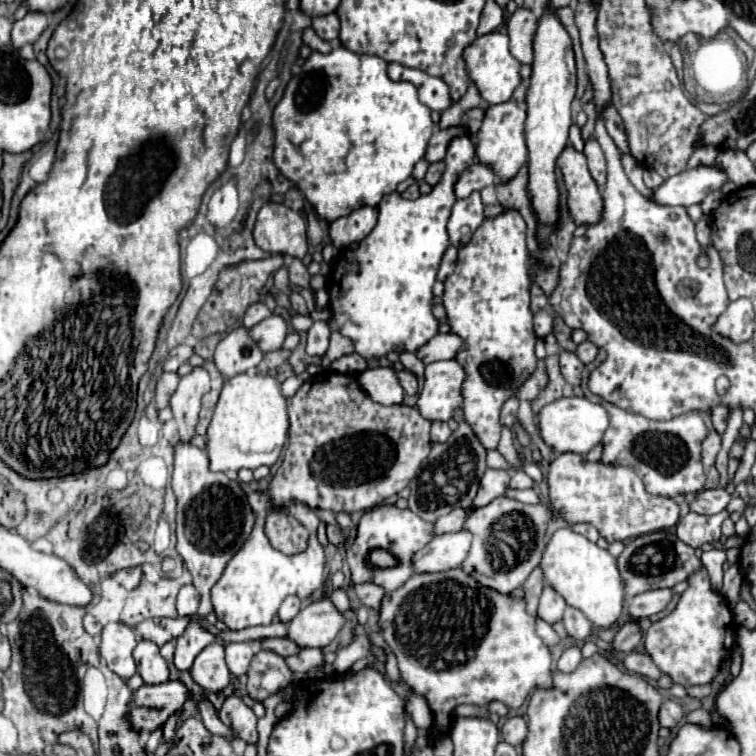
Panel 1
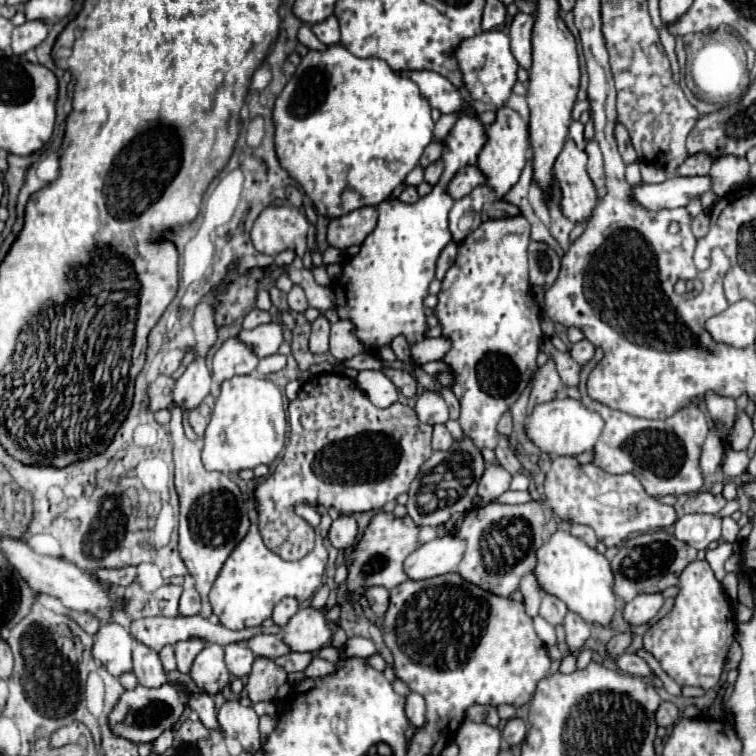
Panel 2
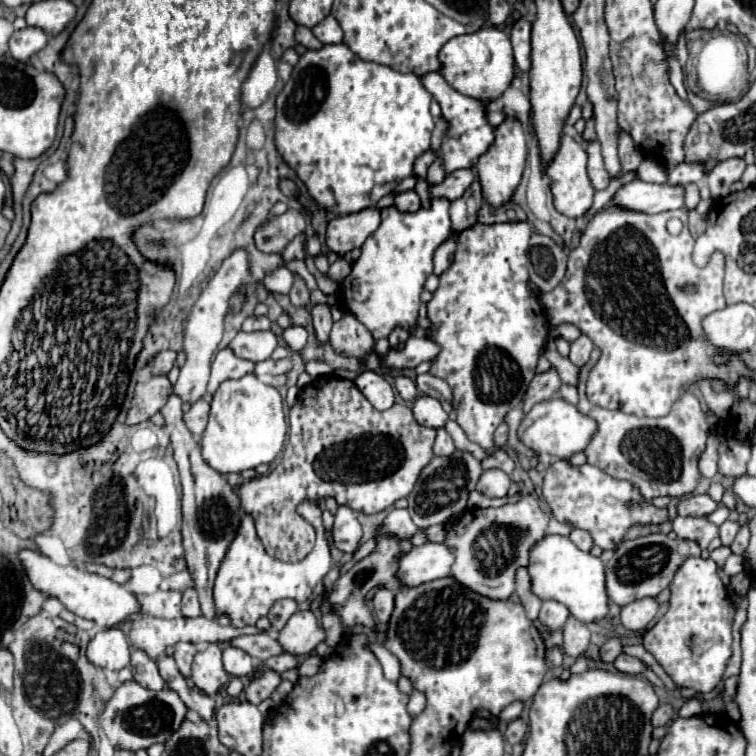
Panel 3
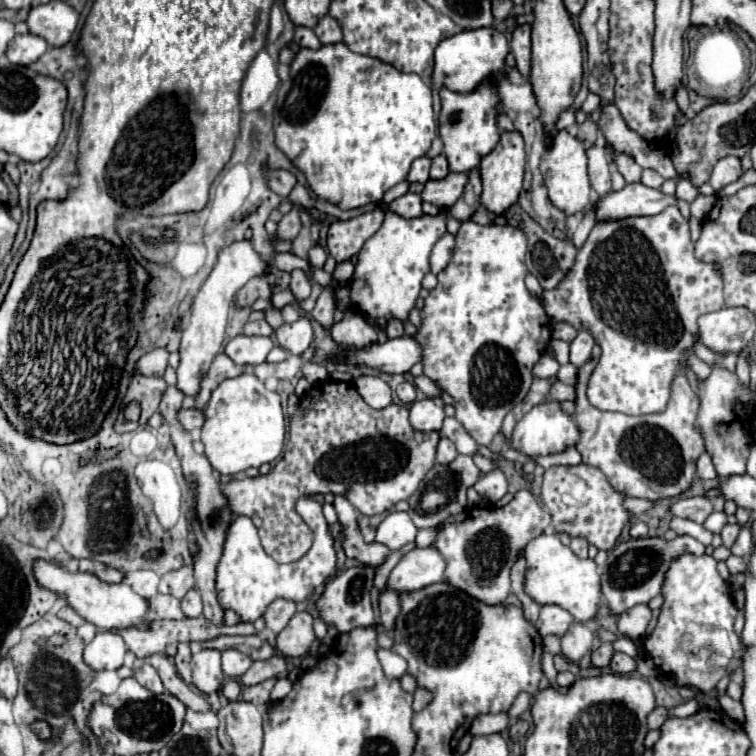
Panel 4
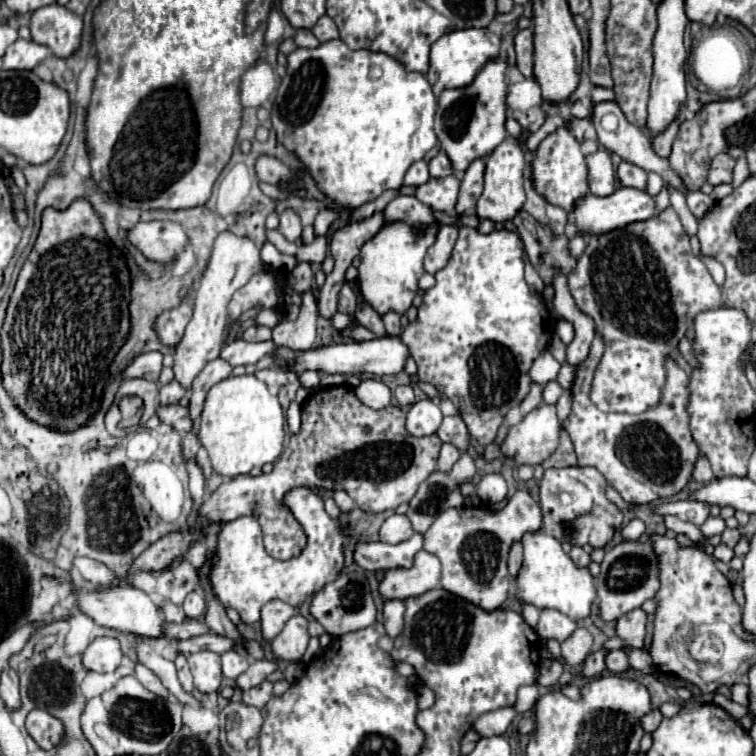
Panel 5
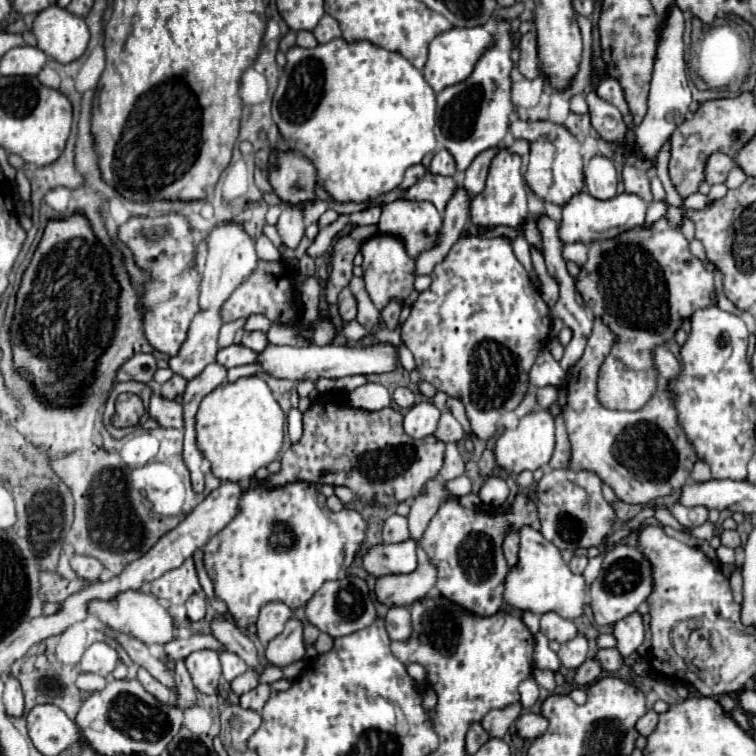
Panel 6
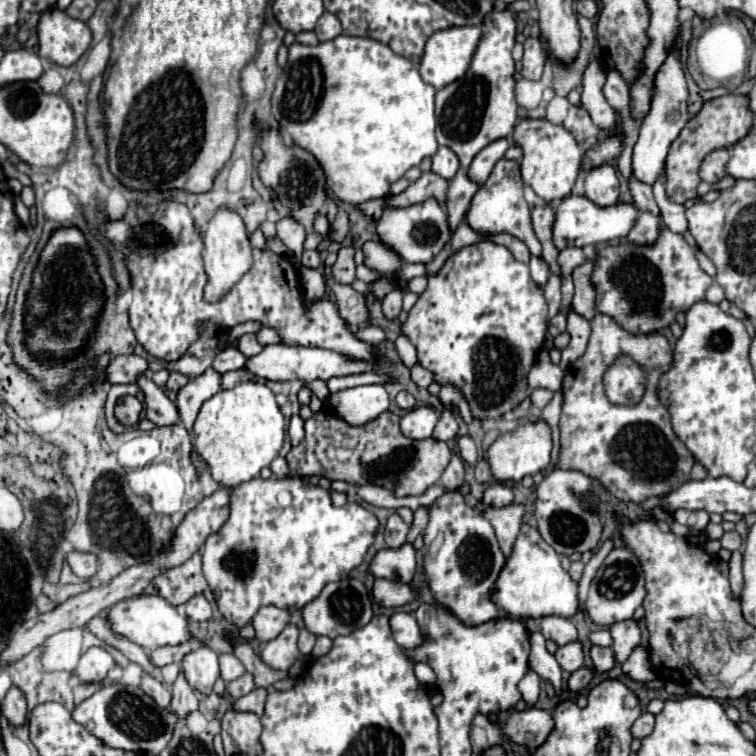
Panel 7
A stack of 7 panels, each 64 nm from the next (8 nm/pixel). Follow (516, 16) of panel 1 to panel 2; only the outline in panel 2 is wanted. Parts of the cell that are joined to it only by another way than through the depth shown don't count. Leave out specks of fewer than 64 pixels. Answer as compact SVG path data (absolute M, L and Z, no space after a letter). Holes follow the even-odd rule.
M518 12L510 24L510 48L516 58L516 62L522 68L530 68L532 64L532 26L534 26L534 16Z

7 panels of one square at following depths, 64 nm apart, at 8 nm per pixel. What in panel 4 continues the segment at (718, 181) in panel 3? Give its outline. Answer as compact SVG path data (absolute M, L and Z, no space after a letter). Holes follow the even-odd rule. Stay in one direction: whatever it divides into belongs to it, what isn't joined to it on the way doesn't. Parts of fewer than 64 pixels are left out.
M726 156L722 160L716 162L714 170L712 170L712 176L710 176L710 186L714 188L714 194L718 196L718 192L728 186L730 182L736 182L738 178L742 176L742 164L740 164L740 158L736 156Z

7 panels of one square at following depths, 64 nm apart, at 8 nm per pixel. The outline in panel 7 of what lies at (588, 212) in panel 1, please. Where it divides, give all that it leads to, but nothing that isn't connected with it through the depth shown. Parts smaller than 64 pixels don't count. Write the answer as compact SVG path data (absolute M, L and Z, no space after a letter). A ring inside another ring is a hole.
M526 118L516 124L512 138L514 138L514 144L522 146L524 150L524 156L520 162L524 184L528 184L544 202L562 200L572 194L574 182L580 174L582 152L574 136L564 126L556 126L548 120Z

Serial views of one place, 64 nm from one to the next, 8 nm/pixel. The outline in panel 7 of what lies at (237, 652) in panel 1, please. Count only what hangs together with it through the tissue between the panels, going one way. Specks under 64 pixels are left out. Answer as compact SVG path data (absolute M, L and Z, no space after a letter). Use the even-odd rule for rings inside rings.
M220 654L220 674L224 682L232 682L244 674L244 666L234 654Z

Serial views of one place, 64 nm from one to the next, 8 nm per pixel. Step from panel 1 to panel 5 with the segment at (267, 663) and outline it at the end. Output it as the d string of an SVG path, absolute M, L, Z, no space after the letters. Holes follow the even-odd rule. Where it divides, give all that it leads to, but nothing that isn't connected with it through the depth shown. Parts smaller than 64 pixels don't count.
M268 680L262 682L260 686L244 692L244 704L256 706L256 708L262 708L270 698L272 698L272 682L268 682Z

